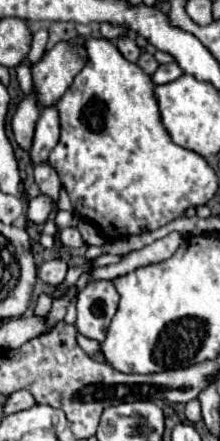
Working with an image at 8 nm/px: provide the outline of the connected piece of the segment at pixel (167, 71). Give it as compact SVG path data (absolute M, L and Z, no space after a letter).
M171 62L171 64L161 64L161 66L155 70L155 74L151 76L151 80L153 80L155 84L167 84L167 82L177 80L181 74L183 74L183 70L181 70L175 62Z

